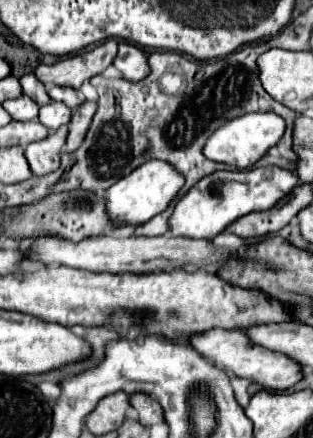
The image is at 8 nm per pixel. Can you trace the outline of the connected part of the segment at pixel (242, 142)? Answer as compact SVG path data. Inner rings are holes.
M245 113L241 117L223 121L217 127L217 131L213 131L213 135L207 139L203 153L211 161L225 163L237 169L247 169L253 167L269 147L277 145L283 131L285 131L285 121L275 113Z

